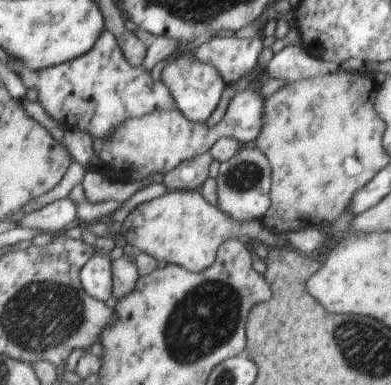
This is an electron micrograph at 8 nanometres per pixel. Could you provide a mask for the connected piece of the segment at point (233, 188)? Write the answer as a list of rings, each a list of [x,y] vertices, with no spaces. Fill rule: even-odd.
[[[241,148],[230,160],[220,163],[216,178],[218,190],[218,208],[230,218],[236,220],[260,219],[271,205],[271,170],[268,158],[258,148]]]

